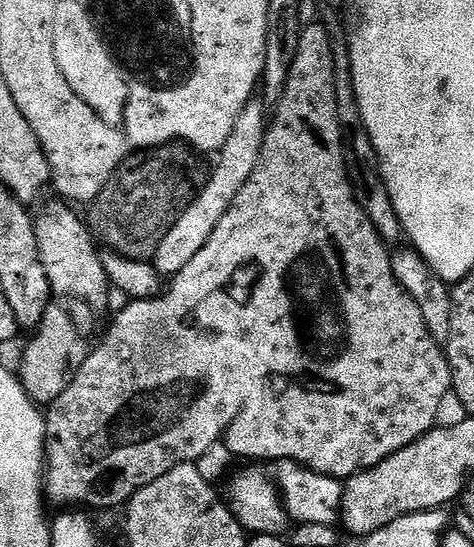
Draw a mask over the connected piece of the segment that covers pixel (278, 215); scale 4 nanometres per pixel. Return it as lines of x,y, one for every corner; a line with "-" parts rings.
319,23
307,24
296,43
296,59
292,59
292,67
288,71
288,83
284,87
284,95
277,105
273,106
272,116
266,126
266,134
260,151
260,159
256,163
256,171
252,171
248,183
244,183
244,187
240,187
240,195
236,195
236,199
232,199
232,207
228,207
224,219
220,219
220,223
216,223
216,231
212,231
212,237
208,239
208,243
204,243
203,249
184,266
184,271
180,271
169,278
168,284
157,297
149,297
143,301
131,300
126,303
126,306
115,315
114,322
111,323
110,330
106,333
106,338
95,349
93,346
87,352
84,367
80,367
80,371
76,371
76,379
72,379
72,383
68,383
68,391
64,391
64,395
60,395
60,399
56,399
45,410
46,467
44,470
44,493
49,504
51,506
53,506
52,504
62,505
58,507
85,507
90,511
95,511
94,509
114,509
117,505
119,507
125,506
130,498
136,495
136,491
148,487
148,483
156,483
156,479
160,479
160,475
168,475
168,471
172,467
197,463
200,455
204,455
204,451
208,451
208,447
217,445
219,442
225,445
226,449
235,458
251,457
254,461
274,461
273,463
295,461
297,465
302,465
305,469
311,469
320,475
328,475
339,479
355,477
360,471
376,467
376,463
388,459
388,455
396,455
396,451
416,443
416,439
420,439
425,433
430,432
431,429
438,425
436,410
440,407
440,399
444,399
444,395
448,395
452,391
450,364
440,342
432,339
432,335
428,335
428,327
424,324
424,315
420,315
420,307
416,307
416,299
412,299
408,295
408,291
404,291
404,287
398,282
396,275
392,275
390,254
391,250
388,248
387,242
383,241
382,237
377,233
376,227
372,225
368,216
365,215
360,204
356,201
356,195
353,194
353,185
345,167
342,133
340,121
337,118
336,80
329,37
325,33
324,27

